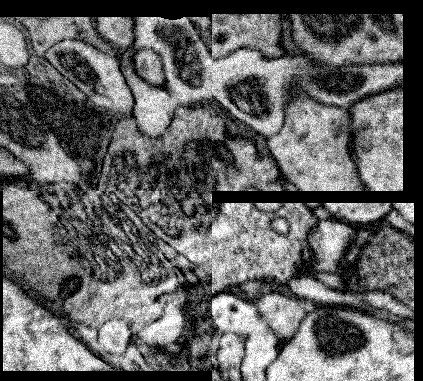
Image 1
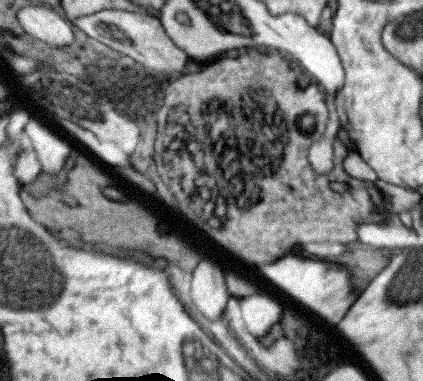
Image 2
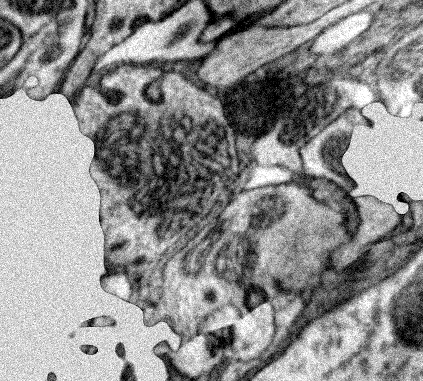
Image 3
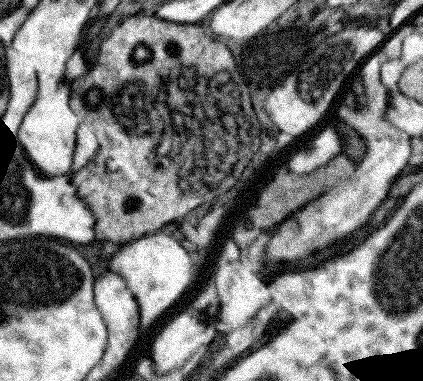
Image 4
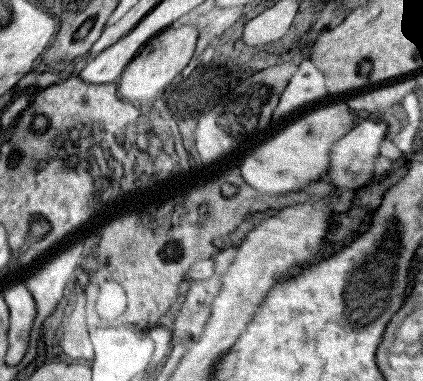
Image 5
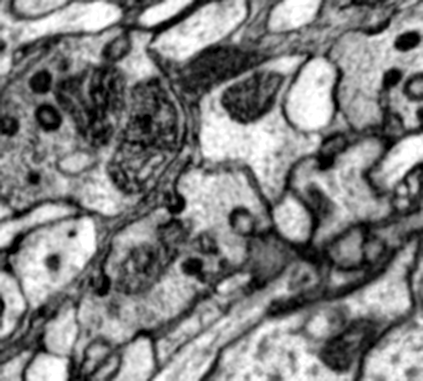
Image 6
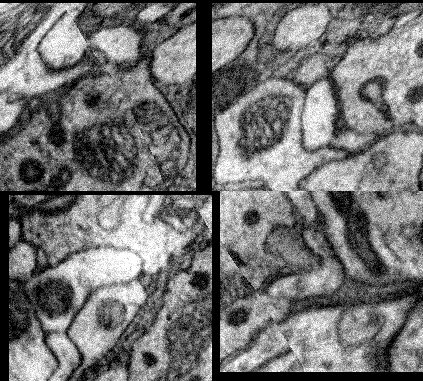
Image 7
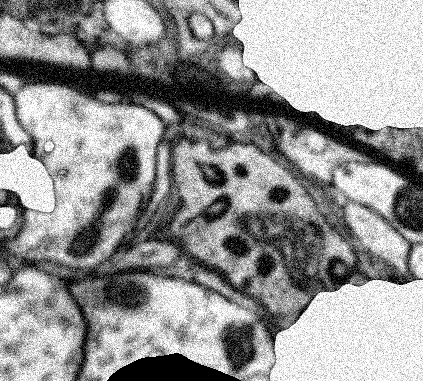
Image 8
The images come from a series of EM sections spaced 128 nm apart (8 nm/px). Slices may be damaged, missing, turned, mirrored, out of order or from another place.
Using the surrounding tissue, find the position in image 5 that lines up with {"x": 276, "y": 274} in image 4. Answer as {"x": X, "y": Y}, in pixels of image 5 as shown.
{"x": 256, "y": 284}

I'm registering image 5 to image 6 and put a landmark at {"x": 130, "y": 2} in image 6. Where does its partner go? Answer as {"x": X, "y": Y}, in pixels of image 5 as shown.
{"x": 82, "y": 54}

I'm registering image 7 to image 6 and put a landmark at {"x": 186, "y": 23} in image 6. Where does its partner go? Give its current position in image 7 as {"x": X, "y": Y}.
{"x": 189, "y": 45}

